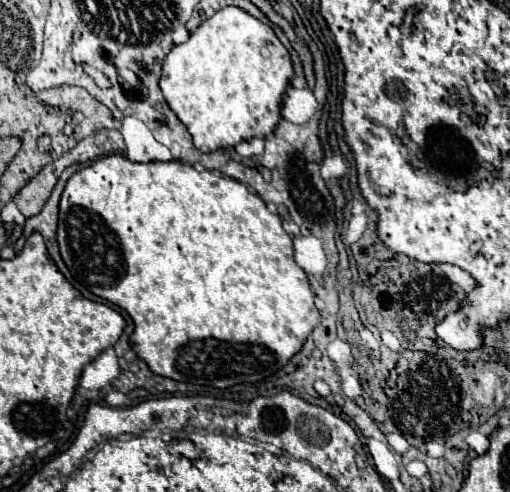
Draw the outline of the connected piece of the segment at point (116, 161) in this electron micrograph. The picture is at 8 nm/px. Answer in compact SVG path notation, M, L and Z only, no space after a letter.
M108 154L92 162L84 170L72 174L72 178L66 182L60 200L58 244L62 260L66 262L76 282L80 282L94 296L104 298L130 314L134 322L130 344L136 356L144 360L154 374L172 378L176 382L190 382L212 388L230 388L236 384L260 382L262 378L276 374L302 348L304 340L320 324L320 312L314 304L314 292L310 288L306 272L294 262L292 238L282 228L280 216L270 212L264 200L256 192L252 192L246 184L208 170L196 170L190 164L182 164L176 160L136 164L122 154Z

